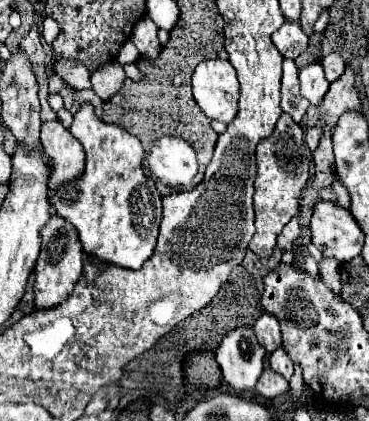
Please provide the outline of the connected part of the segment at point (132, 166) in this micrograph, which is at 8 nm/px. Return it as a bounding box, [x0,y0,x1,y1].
[49,103,161,269]

